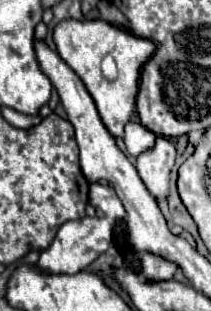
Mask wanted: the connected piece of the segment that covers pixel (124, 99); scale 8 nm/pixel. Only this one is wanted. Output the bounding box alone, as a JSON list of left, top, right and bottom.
[54,20,156,138]

